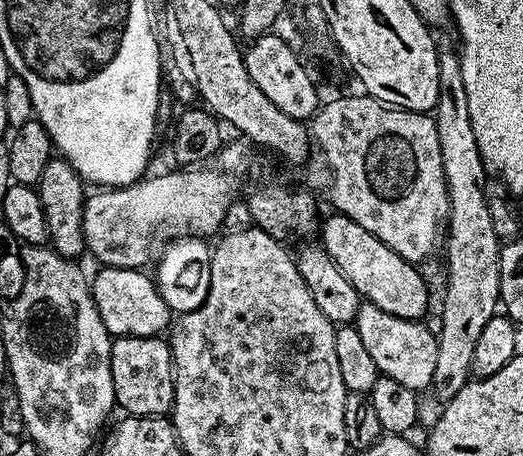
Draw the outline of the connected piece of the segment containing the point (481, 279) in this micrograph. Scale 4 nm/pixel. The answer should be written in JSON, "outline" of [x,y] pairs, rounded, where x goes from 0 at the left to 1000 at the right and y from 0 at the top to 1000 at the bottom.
{"outline":[[[843,83],[834,99],[839,143],[839,217],[830,241],[830,263],[837,287],[839,322],[845,327],[847,379],[855,397],[859,476],[853,487],[853,568],[857,572],[857,629],[845,673],[845,708],[837,719],[837,792],[832,796],[826,842],[828,873],[855,886],[899,831],[899,800],[906,783],[910,752],[929,717],[929,708],[950,689],[958,629],[960,531],[948,515],[931,454],[931,425],[922,410],[929,364],[914,331],[904,272],[899,265],[891,191],[883,175],[883,151],[874,105]]]}

